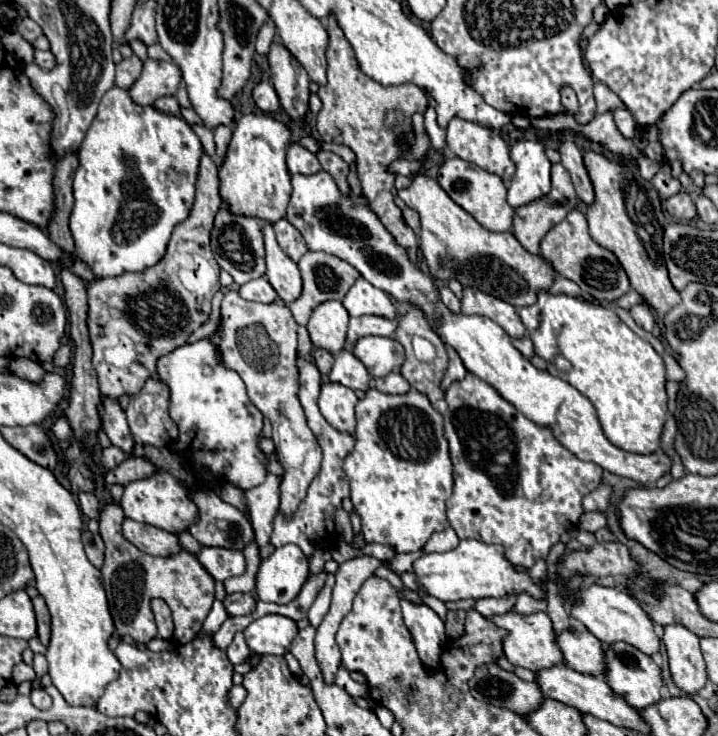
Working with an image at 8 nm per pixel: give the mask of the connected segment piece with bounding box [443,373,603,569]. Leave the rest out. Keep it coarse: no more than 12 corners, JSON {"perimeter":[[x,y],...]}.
{"perimeter":[[471,373],[443,415],[459,539],[531,569],[603,469]]}

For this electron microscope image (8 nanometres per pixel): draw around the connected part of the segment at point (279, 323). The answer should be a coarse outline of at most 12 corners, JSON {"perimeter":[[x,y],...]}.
{"perimeter":[[235,289],[219,349],[273,425],[291,515],[321,469],[297,399],[297,323]]}

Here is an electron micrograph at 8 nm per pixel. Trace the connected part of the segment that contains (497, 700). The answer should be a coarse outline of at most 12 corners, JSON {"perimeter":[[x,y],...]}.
{"perimeter":[[495,663],[469,679],[479,701],[527,715],[539,707],[537,683]]}

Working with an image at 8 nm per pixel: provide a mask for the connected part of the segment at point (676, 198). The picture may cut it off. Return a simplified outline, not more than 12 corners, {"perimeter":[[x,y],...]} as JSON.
{"perimeter":[[685,189],[671,195],[665,207],[673,217],[697,217],[693,197]]}

